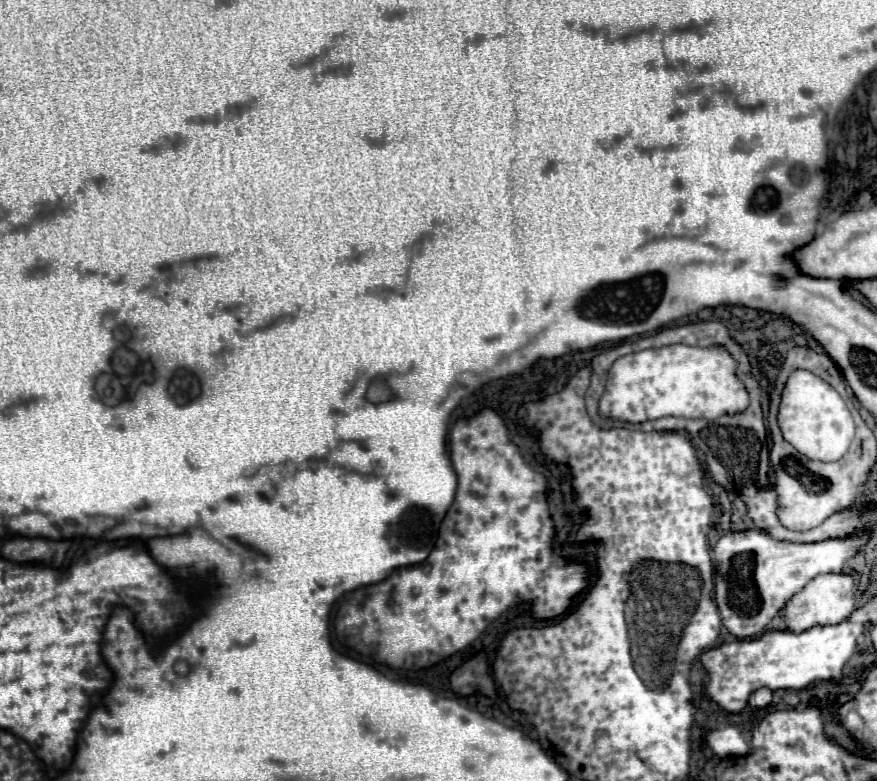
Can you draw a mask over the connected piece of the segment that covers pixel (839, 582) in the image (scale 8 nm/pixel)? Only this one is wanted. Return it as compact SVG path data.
M844 572L842 574L820 574L820 576L812 578L784 606L784 620L786 620L788 630L802 632L816 624L824 626L824 624L838 624L838 622L846 620L856 608L854 590L856 590L856 575L854 574L844 574Z

